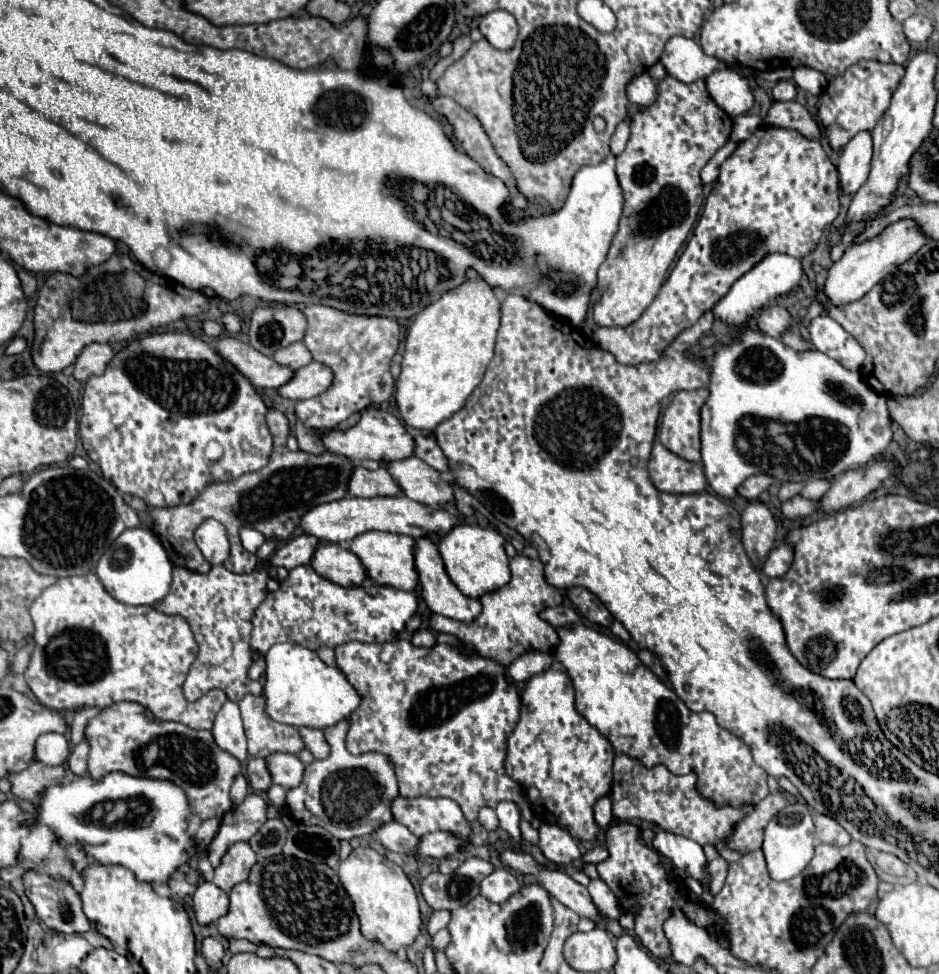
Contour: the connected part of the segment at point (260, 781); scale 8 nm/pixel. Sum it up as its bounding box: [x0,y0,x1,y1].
[245,758,273,792]

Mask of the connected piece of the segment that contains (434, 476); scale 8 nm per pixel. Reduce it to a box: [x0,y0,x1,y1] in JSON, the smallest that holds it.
[389,456,455,506]

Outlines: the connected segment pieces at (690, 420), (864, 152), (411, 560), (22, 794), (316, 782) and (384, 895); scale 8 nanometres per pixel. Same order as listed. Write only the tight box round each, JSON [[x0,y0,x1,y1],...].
[[659,388,709,462],[837,132,873,194],[351,532,419,590],[9,762,65,800],[287,720,399,840],[337,846,421,952]]

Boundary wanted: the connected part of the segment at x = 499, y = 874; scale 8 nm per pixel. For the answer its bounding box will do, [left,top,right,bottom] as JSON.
[481,868,521,904]

